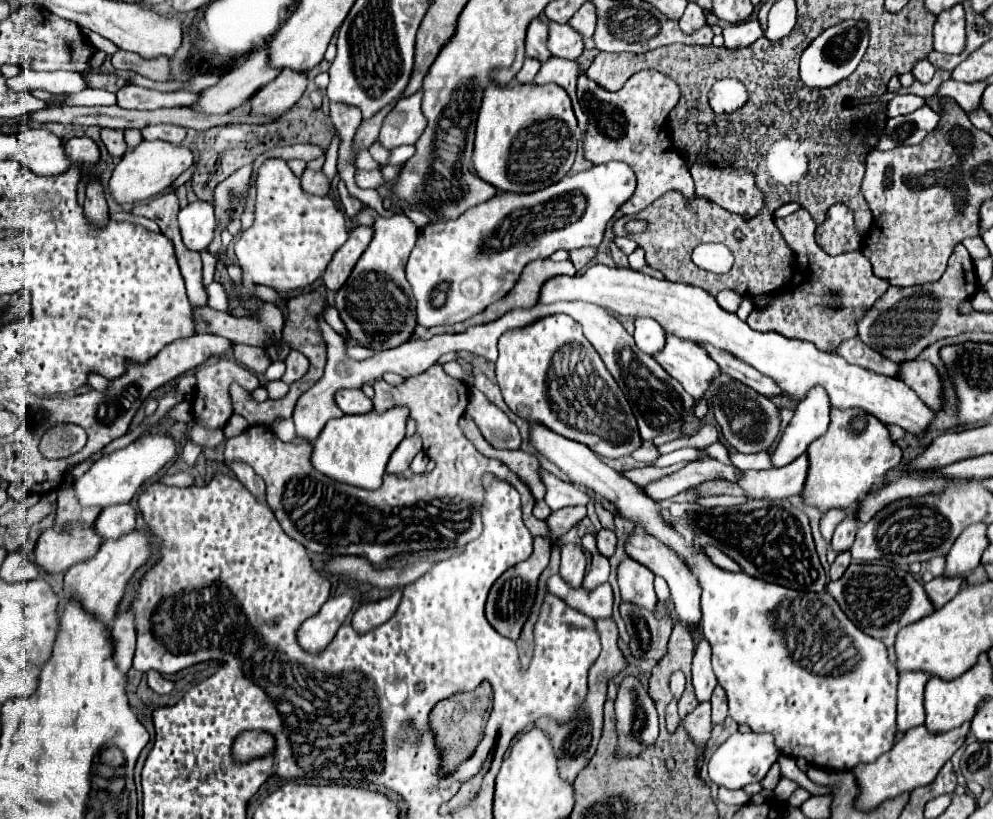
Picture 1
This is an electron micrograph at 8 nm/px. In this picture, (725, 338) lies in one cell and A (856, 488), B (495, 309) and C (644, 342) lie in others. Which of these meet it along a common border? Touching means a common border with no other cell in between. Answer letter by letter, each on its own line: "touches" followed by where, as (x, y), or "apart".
A: touches (863, 410)
B: touches (551, 277)
C: touches (655, 320)

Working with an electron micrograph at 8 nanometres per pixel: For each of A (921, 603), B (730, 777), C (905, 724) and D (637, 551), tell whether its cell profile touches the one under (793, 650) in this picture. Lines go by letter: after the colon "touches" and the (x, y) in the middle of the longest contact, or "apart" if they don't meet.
A: touches (854, 623)
B: touches (771, 738)
C: touches (897, 703)
D: touches (682, 561)

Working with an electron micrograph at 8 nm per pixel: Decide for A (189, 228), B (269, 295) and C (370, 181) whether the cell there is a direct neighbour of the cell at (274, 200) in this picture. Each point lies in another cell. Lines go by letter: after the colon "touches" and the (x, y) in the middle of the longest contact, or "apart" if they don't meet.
A: apart
B: touches (267, 286)
C: apart

